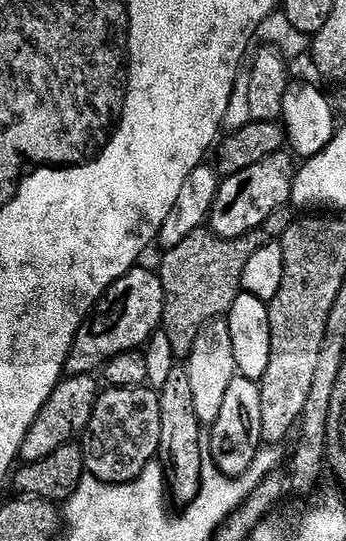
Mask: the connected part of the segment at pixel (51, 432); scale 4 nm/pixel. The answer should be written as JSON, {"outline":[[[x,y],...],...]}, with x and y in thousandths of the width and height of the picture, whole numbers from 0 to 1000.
{"outline":[[[272,691],[257,693],[194,693],[191,697],[171,702],[171,708],[159,717],[153,719],[153,726],[142,734],[142,741],[130,741],[130,749],[118,756],[118,763],[107,763],[107,771],[95,778],[95,786],[84,793],[84,800],[72,808],[72,815],[61,823],[61,830],[55,832],[55,848],[64,850],[69,858],[90,858],[101,854],[118,852],[124,847],[142,845],[145,839],[162,837],[171,830],[176,830],[182,824],[194,821],[214,821],[220,813],[228,810],[225,804],[237,800],[240,795],[249,793],[251,787],[266,787],[269,776],[277,773],[275,765],[275,752],[283,749],[289,736],[292,736],[292,713],[286,715],[286,708],[280,702],[275,702],[277,695]]]}

